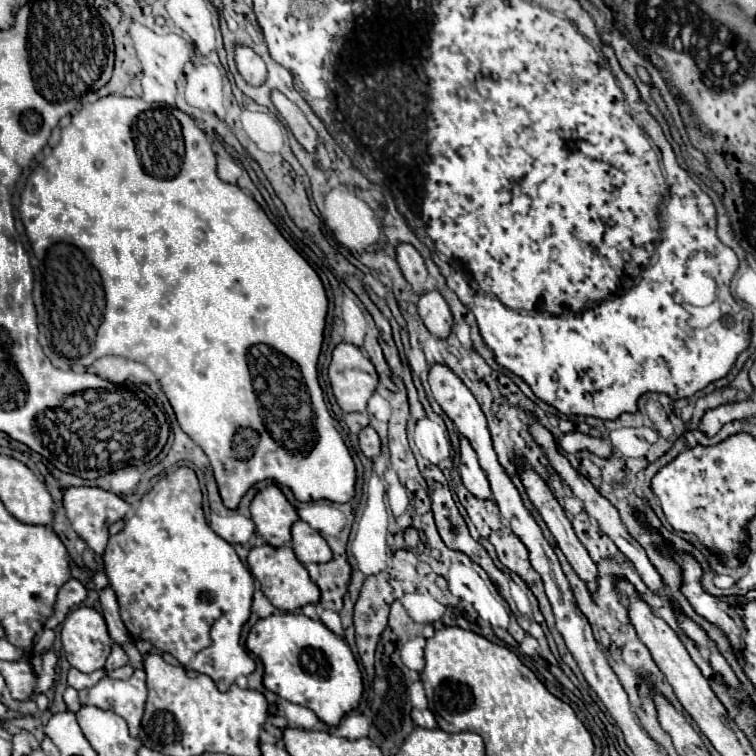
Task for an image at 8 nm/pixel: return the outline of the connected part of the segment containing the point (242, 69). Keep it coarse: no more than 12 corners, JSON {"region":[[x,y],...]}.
{"region":[[237,46],[239,74],[251,86],[265,84],[265,62],[251,48]]}

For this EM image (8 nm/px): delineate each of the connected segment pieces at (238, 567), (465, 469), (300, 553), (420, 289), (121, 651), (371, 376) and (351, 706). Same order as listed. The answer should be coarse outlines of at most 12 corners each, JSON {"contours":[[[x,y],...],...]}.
{"contours":[[[181,466],[109,538],[131,638],[225,692],[255,580]],[[461,438],[461,480],[479,500],[491,488],[469,440]],[[303,520],[293,524],[301,564],[329,562],[327,540]],[[411,244],[397,246],[397,262],[417,296],[427,292],[429,272]],[[113,644],[105,670],[129,664],[129,656],[121,644]],[[361,348],[333,350],[329,382],[343,412],[365,412],[377,372]],[[301,612],[257,620],[265,688],[337,726],[363,694],[347,640]]]}

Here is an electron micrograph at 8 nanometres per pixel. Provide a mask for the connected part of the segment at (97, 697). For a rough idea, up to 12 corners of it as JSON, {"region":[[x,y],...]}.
{"region":[[145,670],[101,678],[79,690],[81,704],[113,710],[137,738],[147,700]]}

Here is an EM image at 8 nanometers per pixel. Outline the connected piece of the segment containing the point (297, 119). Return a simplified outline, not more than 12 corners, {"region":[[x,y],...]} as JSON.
{"region":[[271,92],[297,142],[317,152],[317,132],[305,114],[281,92]]}

